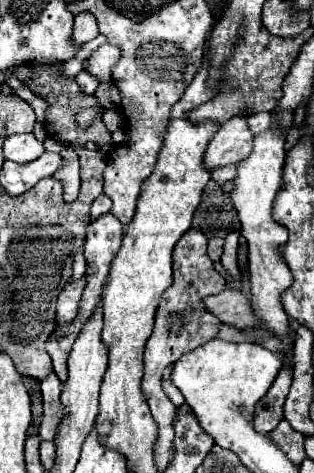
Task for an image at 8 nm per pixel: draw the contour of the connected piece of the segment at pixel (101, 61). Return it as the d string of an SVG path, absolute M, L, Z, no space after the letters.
M101 46L89 56L87 70L101 82L111 82L111 66L117 64L121 52L117 46Z

